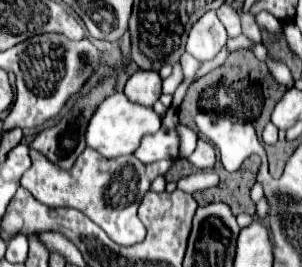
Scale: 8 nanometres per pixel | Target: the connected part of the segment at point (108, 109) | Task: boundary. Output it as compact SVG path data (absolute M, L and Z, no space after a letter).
M118 92L108 96L108 100L100 102L100 108L96 108L92 120L88 122L88 130L84 132L84 138L86 138L86 146L100 152L104 158L118 158L124 154L132 154L138 148L142 136L158 132L160 124L162 124L160 116L152 108L134 104L122 92Z

